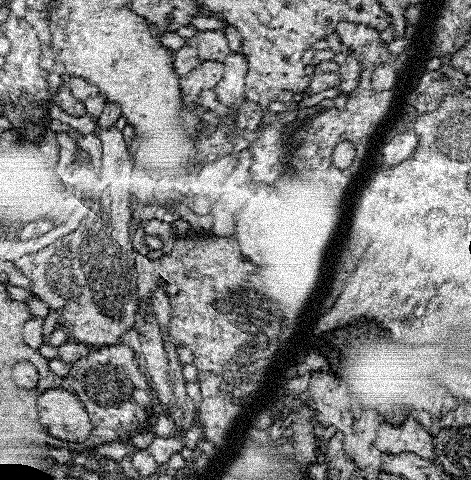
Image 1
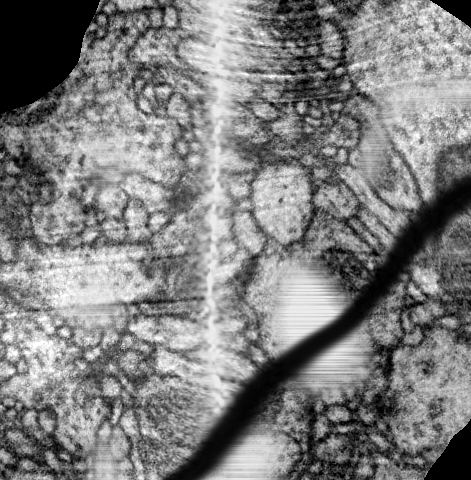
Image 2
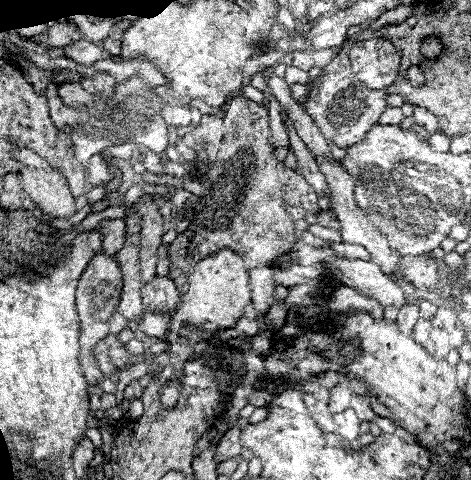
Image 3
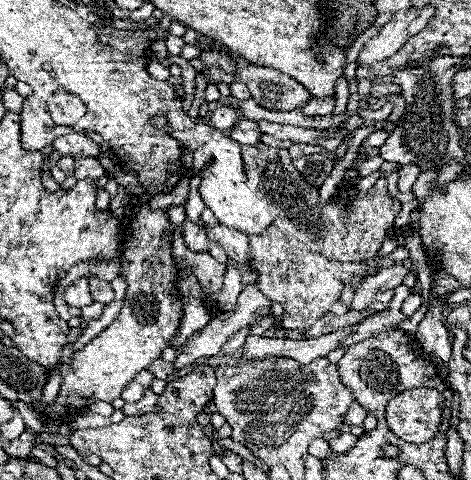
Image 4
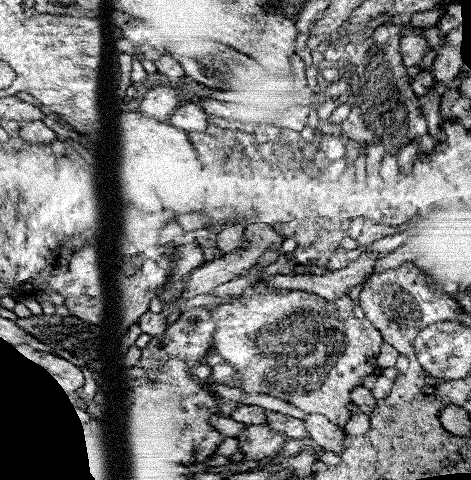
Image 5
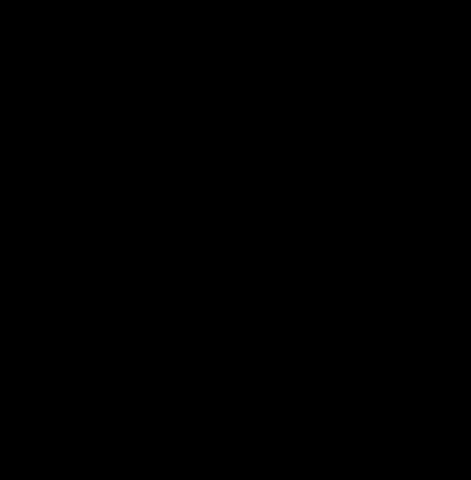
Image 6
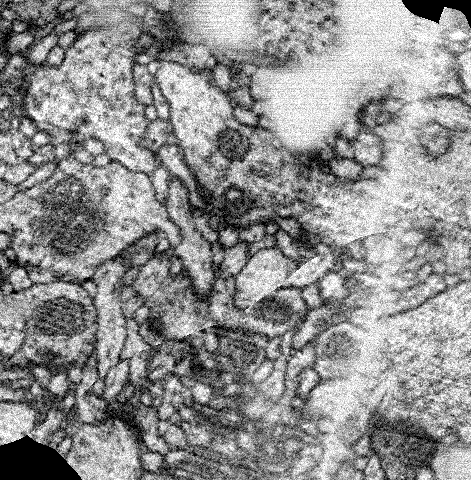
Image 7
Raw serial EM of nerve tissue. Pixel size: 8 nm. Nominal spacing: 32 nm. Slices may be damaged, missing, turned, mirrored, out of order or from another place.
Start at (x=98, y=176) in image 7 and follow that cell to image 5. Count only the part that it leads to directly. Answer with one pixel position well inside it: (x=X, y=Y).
(x=306, y=347)

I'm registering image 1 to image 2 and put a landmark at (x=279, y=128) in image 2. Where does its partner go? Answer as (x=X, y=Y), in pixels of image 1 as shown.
(x=329, y=177)

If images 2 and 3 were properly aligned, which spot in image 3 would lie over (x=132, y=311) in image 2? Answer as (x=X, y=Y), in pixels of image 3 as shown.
(x=392, y=318)

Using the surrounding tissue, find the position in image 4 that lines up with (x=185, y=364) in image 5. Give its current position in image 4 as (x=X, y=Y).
(x=195, y=411)

